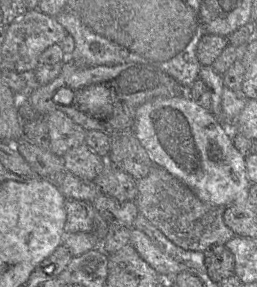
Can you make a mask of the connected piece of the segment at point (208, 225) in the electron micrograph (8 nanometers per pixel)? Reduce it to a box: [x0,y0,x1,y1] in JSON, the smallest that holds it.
[135,165,235,252]

